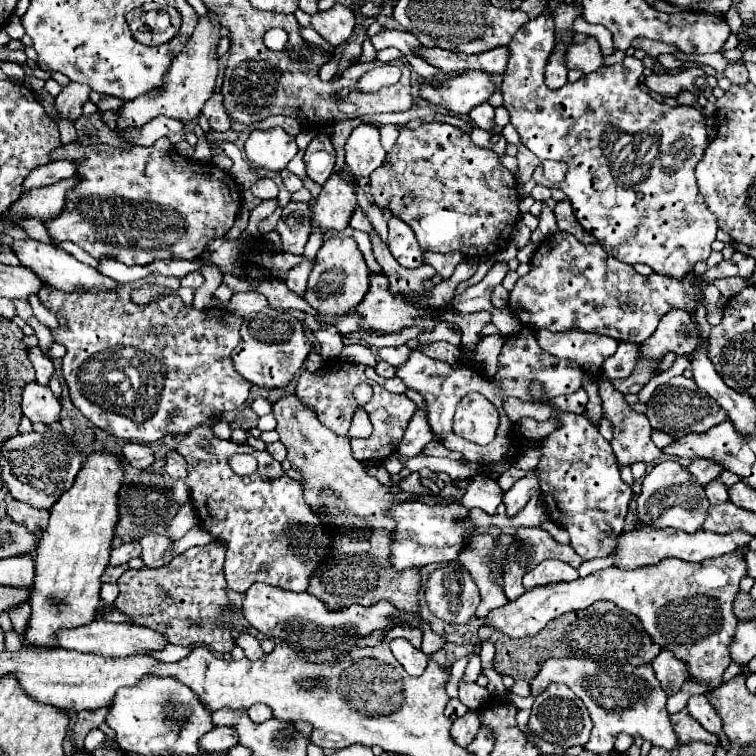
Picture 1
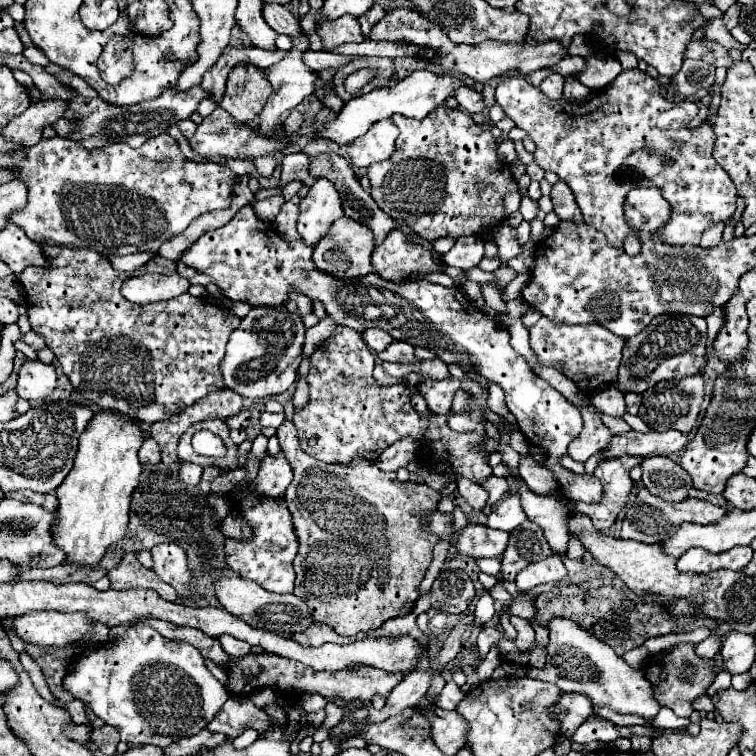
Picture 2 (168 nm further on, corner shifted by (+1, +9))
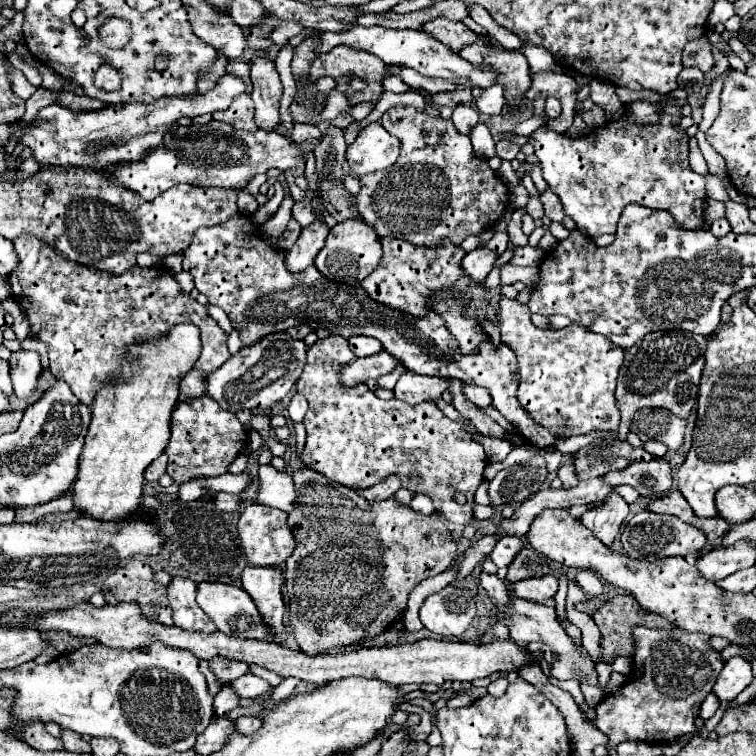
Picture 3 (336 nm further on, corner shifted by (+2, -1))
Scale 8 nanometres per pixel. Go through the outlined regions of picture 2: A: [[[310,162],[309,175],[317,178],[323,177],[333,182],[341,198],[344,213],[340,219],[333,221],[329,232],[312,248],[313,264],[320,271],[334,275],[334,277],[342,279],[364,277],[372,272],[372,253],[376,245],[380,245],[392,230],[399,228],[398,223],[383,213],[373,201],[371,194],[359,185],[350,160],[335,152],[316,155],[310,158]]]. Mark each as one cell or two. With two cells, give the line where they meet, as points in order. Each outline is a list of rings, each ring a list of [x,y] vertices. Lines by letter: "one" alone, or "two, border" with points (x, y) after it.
A: two, border (344, 216), (346, 215), (363, 223), (372, 233), (376, 244)

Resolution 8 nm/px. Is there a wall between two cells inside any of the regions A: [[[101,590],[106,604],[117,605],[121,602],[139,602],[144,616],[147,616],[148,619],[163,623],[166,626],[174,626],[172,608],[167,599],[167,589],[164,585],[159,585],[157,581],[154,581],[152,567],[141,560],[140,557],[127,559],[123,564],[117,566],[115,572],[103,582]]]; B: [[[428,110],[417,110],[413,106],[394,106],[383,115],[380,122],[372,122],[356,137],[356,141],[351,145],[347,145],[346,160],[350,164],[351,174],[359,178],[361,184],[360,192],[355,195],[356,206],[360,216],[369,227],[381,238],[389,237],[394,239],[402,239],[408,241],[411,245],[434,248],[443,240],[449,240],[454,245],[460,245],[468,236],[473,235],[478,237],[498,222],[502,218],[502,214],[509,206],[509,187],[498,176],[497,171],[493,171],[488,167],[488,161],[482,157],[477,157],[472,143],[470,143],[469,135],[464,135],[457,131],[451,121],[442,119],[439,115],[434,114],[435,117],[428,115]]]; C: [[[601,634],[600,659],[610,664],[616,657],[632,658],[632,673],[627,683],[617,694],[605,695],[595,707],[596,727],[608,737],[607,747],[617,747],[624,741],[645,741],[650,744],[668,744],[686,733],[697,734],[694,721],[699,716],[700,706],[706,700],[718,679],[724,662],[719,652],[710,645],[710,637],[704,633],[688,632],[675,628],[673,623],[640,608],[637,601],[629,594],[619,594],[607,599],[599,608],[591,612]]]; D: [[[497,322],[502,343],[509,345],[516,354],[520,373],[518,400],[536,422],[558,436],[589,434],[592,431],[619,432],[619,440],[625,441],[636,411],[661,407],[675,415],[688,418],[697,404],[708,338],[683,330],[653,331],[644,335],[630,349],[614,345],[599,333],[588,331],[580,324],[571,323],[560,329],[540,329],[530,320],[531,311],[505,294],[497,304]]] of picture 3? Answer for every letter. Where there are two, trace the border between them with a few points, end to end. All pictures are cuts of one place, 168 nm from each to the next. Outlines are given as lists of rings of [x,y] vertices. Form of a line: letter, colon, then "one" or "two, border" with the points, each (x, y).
A: one
B: two, border (380, 121), (398, 139), (400, 144), (398, 156), (386, 169), (375, 170), (358, 177)
C: two, border (675, 629), (653, 629), (644, 625), (638, 625), (631, 632), (635, 649), (633, 658)
D: two, border (625, 349), (614, 389), (616, 409), (619, 413), (618, 431)

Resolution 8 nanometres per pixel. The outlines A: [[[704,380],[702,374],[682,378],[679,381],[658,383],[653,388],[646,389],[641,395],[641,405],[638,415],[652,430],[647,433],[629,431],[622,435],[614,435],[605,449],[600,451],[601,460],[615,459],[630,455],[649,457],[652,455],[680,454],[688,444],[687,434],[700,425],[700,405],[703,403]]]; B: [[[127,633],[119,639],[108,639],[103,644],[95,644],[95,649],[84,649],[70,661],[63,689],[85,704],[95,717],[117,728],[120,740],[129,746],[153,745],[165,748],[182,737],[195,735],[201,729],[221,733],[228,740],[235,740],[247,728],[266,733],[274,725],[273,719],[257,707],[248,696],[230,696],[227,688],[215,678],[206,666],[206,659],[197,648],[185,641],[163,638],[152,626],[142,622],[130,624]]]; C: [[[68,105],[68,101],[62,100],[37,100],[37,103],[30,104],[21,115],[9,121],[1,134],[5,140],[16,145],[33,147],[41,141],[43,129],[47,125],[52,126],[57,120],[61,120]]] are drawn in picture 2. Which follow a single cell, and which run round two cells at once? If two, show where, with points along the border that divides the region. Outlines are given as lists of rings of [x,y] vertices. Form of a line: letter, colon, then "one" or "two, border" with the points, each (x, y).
A: two, border (651, 430), (676, 429), (686, 434)
B: two, border (229, 695), (206, 725), (206, 728)
C: one

